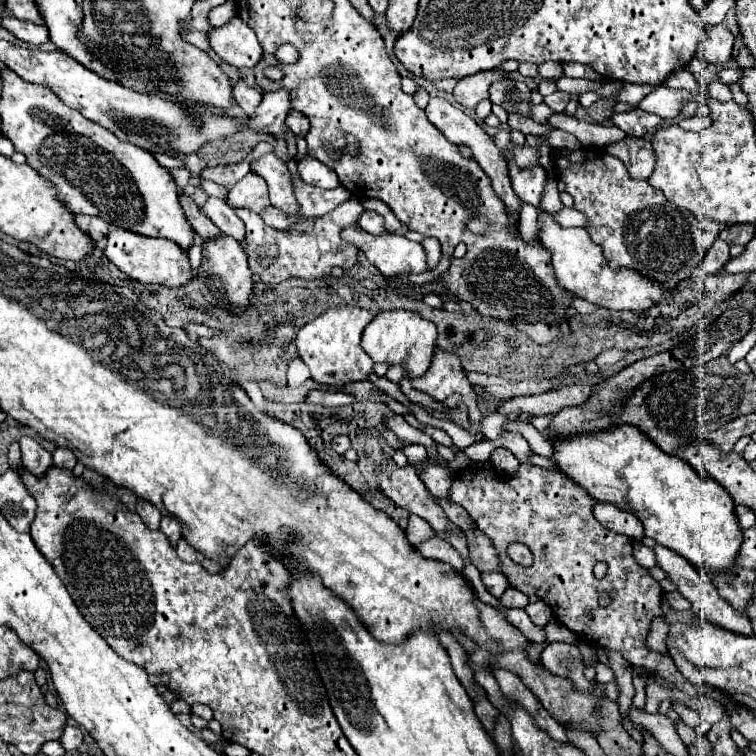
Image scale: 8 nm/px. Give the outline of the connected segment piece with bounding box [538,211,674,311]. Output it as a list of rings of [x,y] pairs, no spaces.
[[[540,211],[538,225],[540,225],[540,233],[538,233],[540,243],[552,251],[552,265],[554,265],[558,283],[564,289],[572,291],[576,297],[586,299],[586,301],[596,303],[606,309],[646,311],[652,305],[666,303],[666,297],[674,295],[674,289],[654,283],[652,279],[644,277],[642,273],[634,271],[634,269],[620,267],[618,271],[614,271],[612,267],[608,267],[608,263],[602,255],[602,249],[598,247],[598,243],[594,243],[590,239],[590,235],[584,229],[578,229],[578,227],[564,229],[558,223],[554,223],[550,213],[546,213],[546,211]]]

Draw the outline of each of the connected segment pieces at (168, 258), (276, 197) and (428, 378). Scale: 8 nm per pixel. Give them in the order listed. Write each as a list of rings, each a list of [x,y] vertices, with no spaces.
[[[110,227],[104,253],[120,271],[124,271],[130,279],[136,279],[140,283],[158,283],[170,289],[178,289],[194,279],[188,255],[170,239],[150,239],[120,227]]]
[[[268,153],[252,163],[252,171],[266,179],[270,189],[270,203],[274,207],[286,211],[286,215],[298,215],[298,201],[294,199],[292,175],[284,161],[280,161],[274,153]]]
[[[436,349],[432,365],[426,371],[426,375],[412,379],[412,385],[414,389],[428,393],[434,401],[442,403],[448,409],[466,403],[472,423],[479,423],[483,418],[477,406],[474,389],[466,379],[460,361],[454,353]]]

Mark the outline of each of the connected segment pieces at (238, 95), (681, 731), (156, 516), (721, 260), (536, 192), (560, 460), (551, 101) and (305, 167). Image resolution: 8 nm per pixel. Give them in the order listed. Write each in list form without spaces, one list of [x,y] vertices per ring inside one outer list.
[[[238,81],[238,83],[234,85],[232,95],[234,95],[236,103],[244,109],[244,113],[250,115],[250,117],[254,115],[254,109],[256,109],[256,107],[260,105],[260,101],[262,101],[262,91],[248,87],[244,81]]]
[[[680,719],[676,721],[676,731],[678,731],[678,735],[680,735],[680,739],[684,741],[686,747],[690,747],[698,739],[698,733],[690,725],[686,725],[684,721],[680,721]]]
[[[138,499],[138,503],[136,503],[136,513],[142,517],[142,521],[146,523],[146,527],[158,529],[162,515],[160,515],[160,511],[158,511],[154,505],[150,505],[150,503]]]
[[[716,239],[712,243],[712,247],[706,251],[706,255],[702,259],[702,267],[706,269],[706,273],[712,275],[712,273],[718,273],[726,265],[728,259],[730,259],[730,245]]]
[[[540,165],[530,167],[530,171],[518,171],[518,167],[508,167],[508,171],[510,171],[510,181],[516,195],[522,201],[528,201],[534,207],[538,207],[546,185],[546,171]]]
[[[618,425],[618,427],[614,427],[614,429],[598,431],[598,433],[594,433],[594,435],[576,435],[574,439],[562,439],[562,443],[554,443],[552,447],[554,447],[554,455],[552,455],[554,465],[556,465],[574,485],[582,487],[582,489],[584,489],[594,501],[598,501],[598,503],[612,503],[612,505],[616,505],[618,509],[632,513],[632,515],[644,525],[644,535],[646,535],[646,537],[652,537],[656,543],[660,543],[660,545],[664,545],[664,547],[676,551],[678,555],[682,555],[682,557],[688,559],[688,561],[694,561],[696,565],[708,567],[710,571],[726,571],[728,567],[732,567],[732,565],[736,563],[736,555],[738,555],[738,549],[740,549],[740,545],[742,545],[742,529],[740,529],[738,519],[736,519],[736,515],[734,515],[734,503],[732,503],[730,495],[728,495],[714,479],[696,473],[696,471],[690,467],[690,463],[678,459],[676,455],[666,455],[664,451],[658,451],[658,447],[654,447],[654,443],[650,443],[650,439],[646,439],[646,435],[642,435],[642,431],[638,431],[638,427]]]
[[[556,91],[556,93],[548,95],[548,97],[544,97],[544,103],[546,103],[548,107],[552,107],[554,113],[564,113],[568,101],[570,101],[570,95],[564,93],[564,91]]]
[[[306,157],[304,161],[296,163],[296,169],[298,169],[298,175],[302,177],[302,181],[306,181],[310,185],[324,187],[324,189],[334,189],[340,185],[334,171],[328,169],[324,163],[318,163],[318,159]]]

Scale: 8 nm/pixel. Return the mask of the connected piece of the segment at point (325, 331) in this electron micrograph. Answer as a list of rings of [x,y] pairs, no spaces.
[[[332,307],[324,315],[306,323],[296,337],[298,357],[310,367],[312,379],[324,385],[350,385],[368,375],[374,369],[372,359],[362,351],[360,339],[364,327],[374,319],[374,315],[360,307]]]

